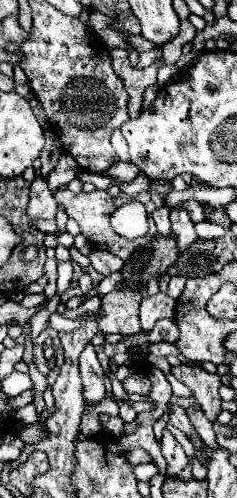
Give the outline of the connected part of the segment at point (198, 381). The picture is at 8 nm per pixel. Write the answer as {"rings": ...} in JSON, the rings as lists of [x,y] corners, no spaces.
{"rings":[[[181,367],[181,371],[177,371],[175,377],[193,391],[193,397],[201,405],[205,417],[209,421],[215,421],[217,415],[221,413],[221,397],[219,397],[221,377],[207,373],[205,369],[199,369],[199,375],[197,375],[197,367],[193,367],[189,371],[187,371],[187,367]]]}

